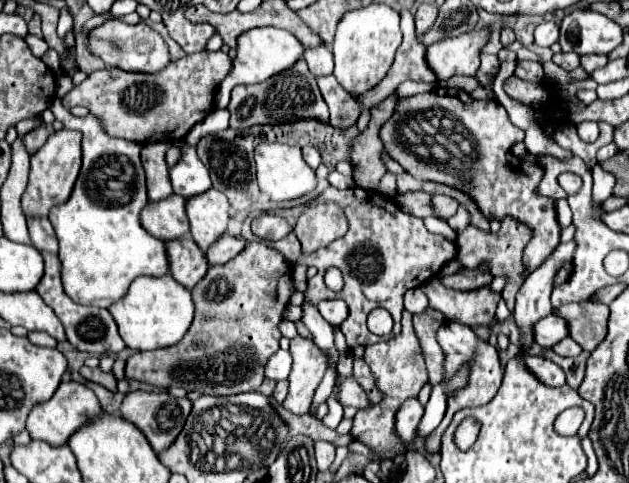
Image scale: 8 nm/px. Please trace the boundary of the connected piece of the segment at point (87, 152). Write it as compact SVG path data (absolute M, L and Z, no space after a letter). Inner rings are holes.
M50 109L66 129L82 133L82 169L70 199L50 209L50 223L58 237L62 287L80 305L110 307L140 275L166 275L164 243L140 225L140 211L148 203L146 177L140 163L142 145L104 133L94 115L74 117L68 109Z

